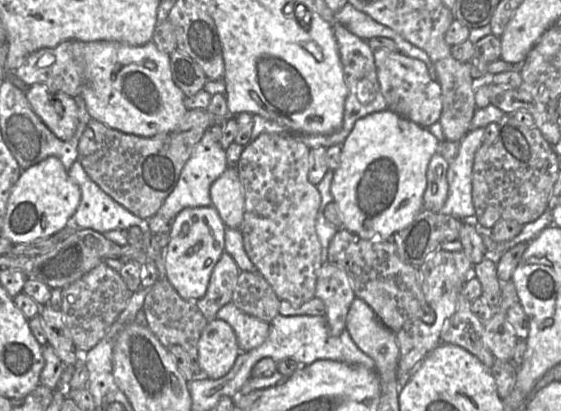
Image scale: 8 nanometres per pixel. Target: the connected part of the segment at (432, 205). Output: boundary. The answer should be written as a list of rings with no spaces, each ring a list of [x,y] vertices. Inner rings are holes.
[[[439,151],[431,158],[427,169],[427,187],[423,195],[423,210],[439,213],[443,208],[449,191],[447,180],[449,165]]]

